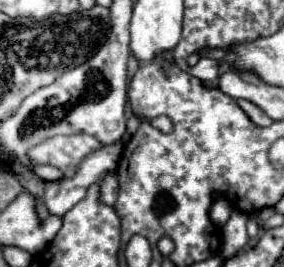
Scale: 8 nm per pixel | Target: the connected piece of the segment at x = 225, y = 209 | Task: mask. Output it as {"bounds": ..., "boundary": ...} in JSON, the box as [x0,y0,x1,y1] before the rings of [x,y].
{"bounds":[209,197,231,225],"boundary":[[[219,197],[219,199],[215,199],[213,203],[211,203],[211,209],[209,209],[209,217],[211,217],[211,221],[215,223],[215,225],[225,225],[227,223],[227,219],[229,219],[229,215],[231,215],[231,205],[229,205],[229,201],[225,201],[223,197]]]}

